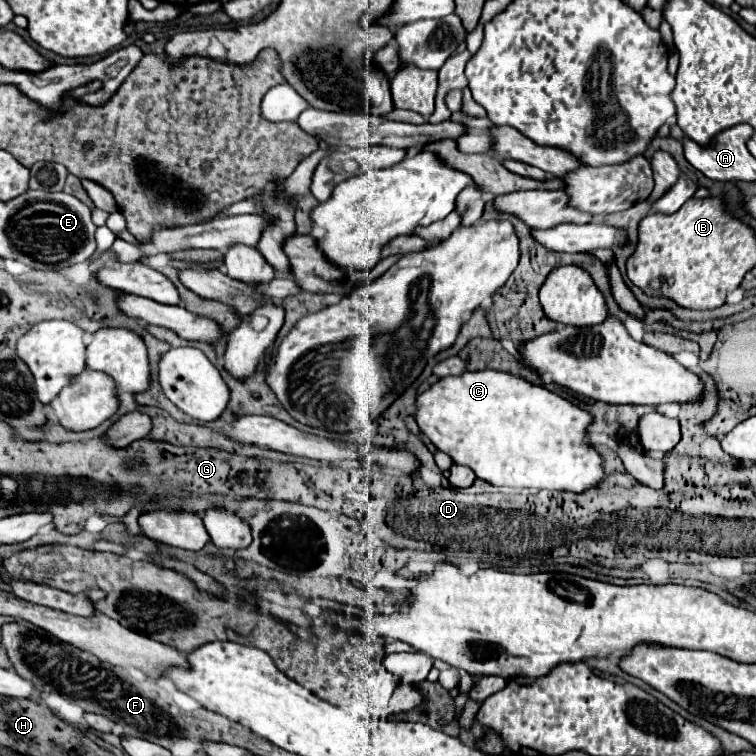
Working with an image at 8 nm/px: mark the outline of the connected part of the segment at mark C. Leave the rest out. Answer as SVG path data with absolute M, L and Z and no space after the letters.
M466 371L456 377L444 377L416 397L416 423L424 435L458 465L470 467L476 477L494 485L536 487L552 491L582 493L604 479L600 455L584 441L584 431L592 417L540 385L532 385L520 377L502 371Z

